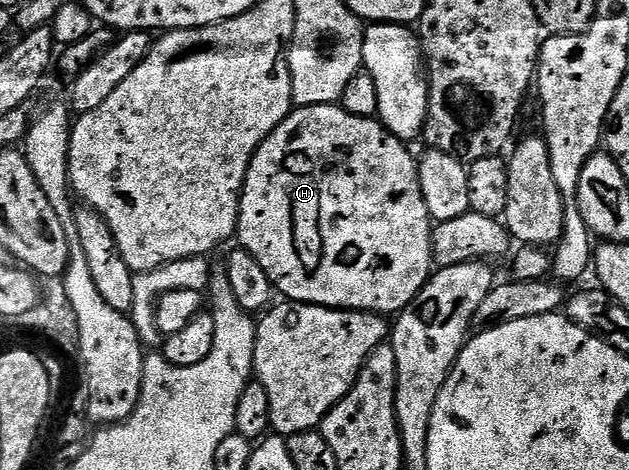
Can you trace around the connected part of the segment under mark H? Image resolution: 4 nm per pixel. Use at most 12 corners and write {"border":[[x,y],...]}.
{"border":[[341,105],[258,145],[236,242],[292,302],[432,273],[411,147]]}

